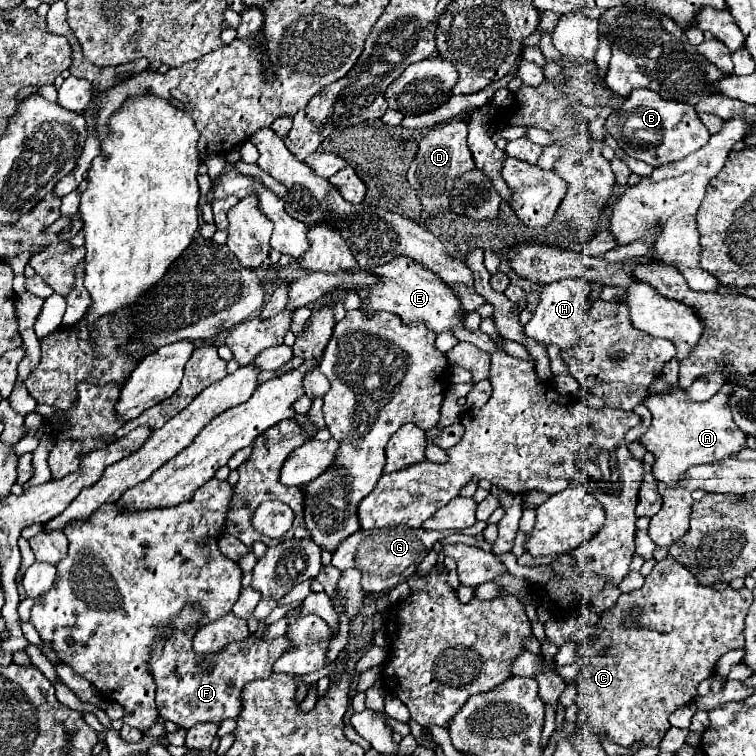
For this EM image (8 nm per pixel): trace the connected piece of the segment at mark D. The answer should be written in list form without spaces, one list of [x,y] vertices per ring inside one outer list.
[[[453,119],[449,123],[443,123],[441,127],[433,127],[427,135],[419,139],[419,149],[415,159],[411,161],[407,179],[409,185],[417,191],[423,205],[439,205],[449,211],[449,183],[451,179],[455,179],[455,175],[461,175],[471,167],[475,167],[475,163],[467,147],[467,119]]]

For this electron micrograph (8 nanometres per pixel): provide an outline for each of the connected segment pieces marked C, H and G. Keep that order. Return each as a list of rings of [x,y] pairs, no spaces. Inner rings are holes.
[[[673,557],[659,561],[645,577],[641,589],[621,595],[617,603],[601,615],[595,623],[597,631],[593,639],[577,644],[576,663],[581,671],[577,677],[575,703],[579,707],[581,727],[597,737],[609,737],[621,747],[633,747],[635,743],[659,747],[663,735],[671,727],[669,715],[697,697],[697,685],[713,675],[723,653],[743,649],[743,619],[751,601],[753,593],[745,587],[715,589],[711,585],[701,585],[691,571]]]
[[[583,277],[561,279],[561,281],[545,285],[539,295],[539,303],[533,311],[533,317],[525,325],[527,335],[531,335],[533,339],[537,339],[543,345],[549,345],[549,343],[553,343],[557,347],[575,345],[577,337],[579,337],[579,325],[583,325],[583,321],[585,321],[589,293],[591,293],[591,285]]]
[[[385,527],[385,529],[359,529],[355,535],[347,537],[339,551],[333,555],[333,567],[345,571],[349,567],[361,569],[361,585],[367,593],[385,593],[395,585],[407,581],[415,575],[421,559],[433,549],[437,539],[445,539],[453,531],[427,531],[427,529],[411,529],[411,527]],[[367,559],[367,561],[365,561]]]

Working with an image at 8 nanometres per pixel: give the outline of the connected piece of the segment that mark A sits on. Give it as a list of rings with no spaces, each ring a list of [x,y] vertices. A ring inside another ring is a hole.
[[[727,381],[715,397],[701,403],[691,401],[687,393],[677,385],[673,385],[669,393],[663,391],[647,395],[643,399],[643,405],[651,411],[653,421],[651,427],[639,437],[639,443],[643,443],[645,449],[656,457],[652,473],[657,481],[667,485],[677,483],[679,479],[683,479],[683,471],[687,467],[731,457],[731,453],[745,447],[747,435],[741,433],[741,429],[735,425],[727,407],[727,395],[733,393],[733,387],[735,383]]]

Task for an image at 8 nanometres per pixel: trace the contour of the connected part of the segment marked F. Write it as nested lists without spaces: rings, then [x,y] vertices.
[[[199,603],[185,605],[181,613],[171,623],[171,637],[155,639],[151,645],[151,663],[147,663],[149,673],[155,681],[155,703],[159,715],[165,721],[173,721],[179,727],[191,729],[197,723],[221,723],[225,719],[237,717],[243,709],[241,701],[227,701],[227,693],[233,699],[239,699],[243,687],[255,679],[267,679],[273,673],[273,663],[287,651],[291,651],[291,641],[281,635],[277,639],[255,637],[253,633],[237,643],[229,643],[219,653],[197,655],[191,647],[193,635],[199,629],[203,611]]]

